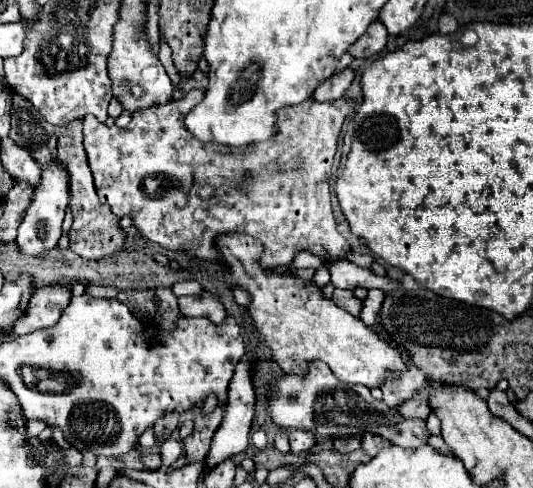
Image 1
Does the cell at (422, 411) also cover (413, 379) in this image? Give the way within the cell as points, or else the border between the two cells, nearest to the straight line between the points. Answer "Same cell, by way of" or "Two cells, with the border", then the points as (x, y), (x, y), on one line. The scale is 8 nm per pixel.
Two cells, with the border (396, 408), (396, 406), (399, 405), (399, 403), (405, 402), (407, 399), (410, 399), (414, 394), (416, 394), (416, 392), (428, 390)

